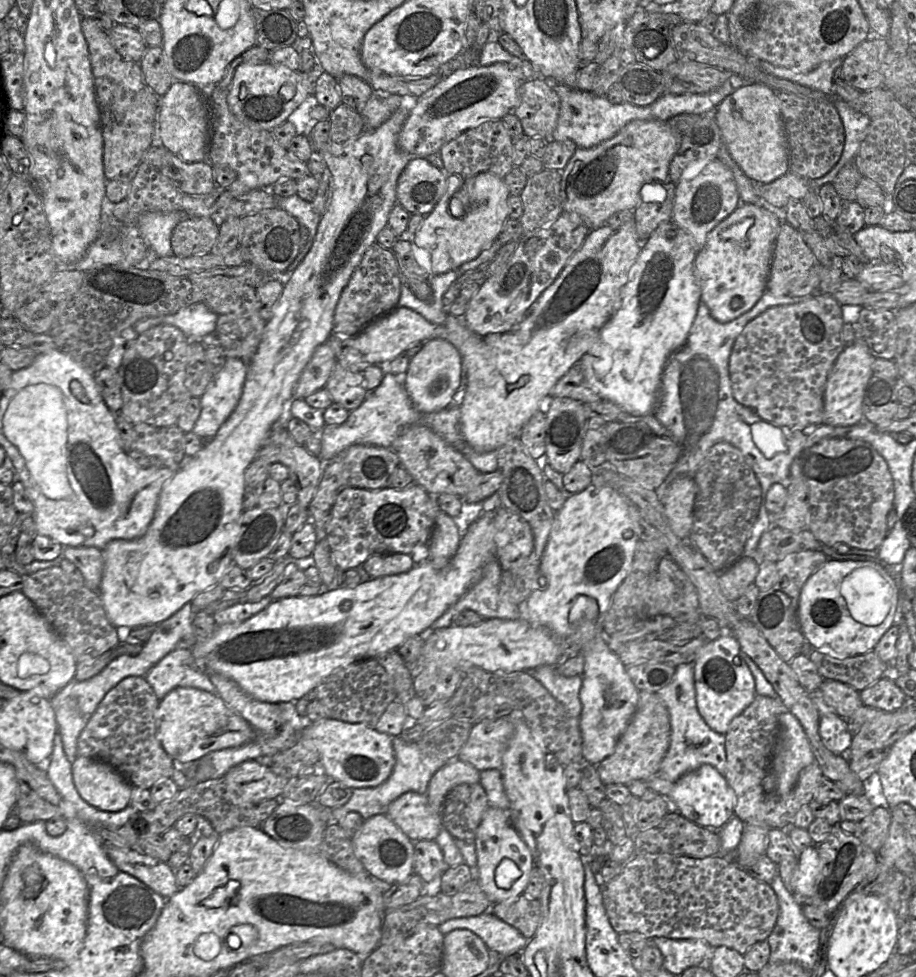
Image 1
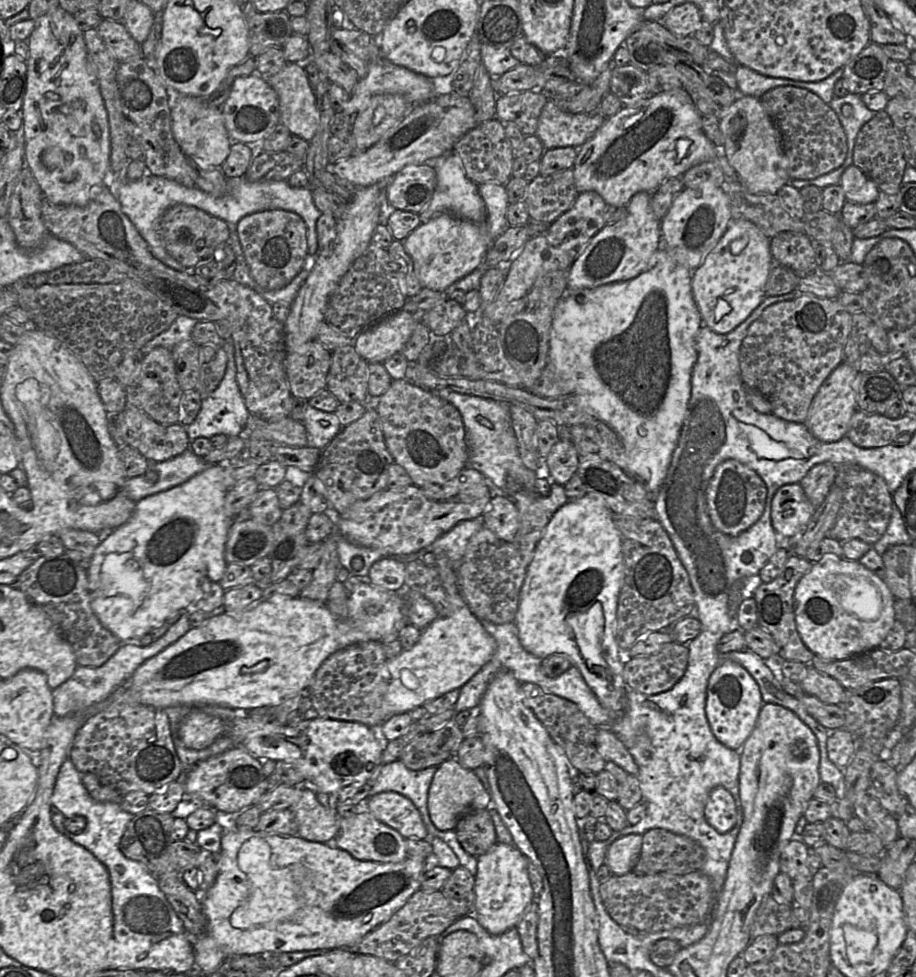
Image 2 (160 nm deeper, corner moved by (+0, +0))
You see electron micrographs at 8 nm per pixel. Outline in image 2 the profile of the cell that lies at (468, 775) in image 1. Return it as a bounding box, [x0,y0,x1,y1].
[427,758,490,830]

